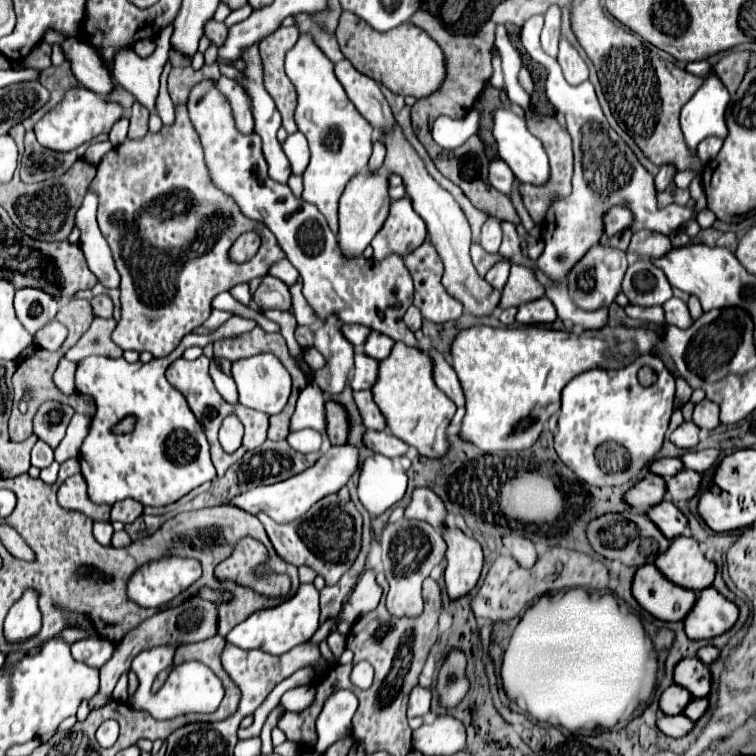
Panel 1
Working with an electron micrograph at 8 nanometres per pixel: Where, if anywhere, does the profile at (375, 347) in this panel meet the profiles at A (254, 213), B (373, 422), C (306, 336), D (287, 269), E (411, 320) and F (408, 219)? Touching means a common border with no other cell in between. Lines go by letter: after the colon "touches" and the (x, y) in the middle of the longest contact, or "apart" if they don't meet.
A: touches (384, 334)
B: apart
C: apart
D: apart
E: apart
F: apart

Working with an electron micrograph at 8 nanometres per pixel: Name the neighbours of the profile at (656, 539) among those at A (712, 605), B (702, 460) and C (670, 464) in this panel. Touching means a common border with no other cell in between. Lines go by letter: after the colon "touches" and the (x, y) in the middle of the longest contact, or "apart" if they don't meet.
A: apart
B: apart
C: apart

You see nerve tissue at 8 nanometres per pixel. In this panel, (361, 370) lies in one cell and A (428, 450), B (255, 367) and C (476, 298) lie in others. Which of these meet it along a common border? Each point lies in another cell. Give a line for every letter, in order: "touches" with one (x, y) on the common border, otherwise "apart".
A: touches (377, 376)
B: apart
C: apart

